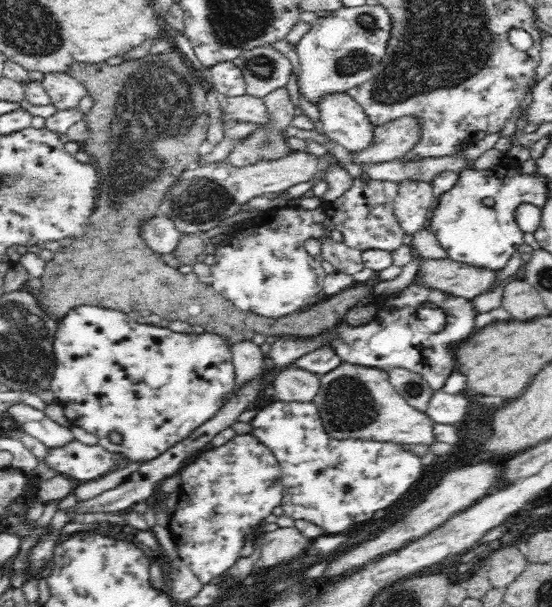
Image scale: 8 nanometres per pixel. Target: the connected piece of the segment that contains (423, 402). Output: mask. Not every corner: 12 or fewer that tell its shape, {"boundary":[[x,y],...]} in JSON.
{"boundary":[[388,371],[388,380],[408,402],[426,412],[434,390],[421,374]]}

